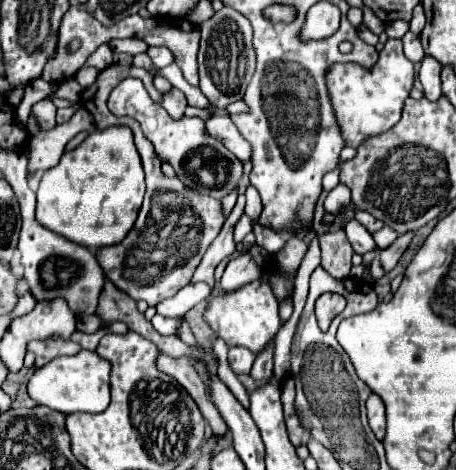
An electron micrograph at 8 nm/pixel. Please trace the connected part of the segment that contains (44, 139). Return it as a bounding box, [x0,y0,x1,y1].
[28,108,94,174]

